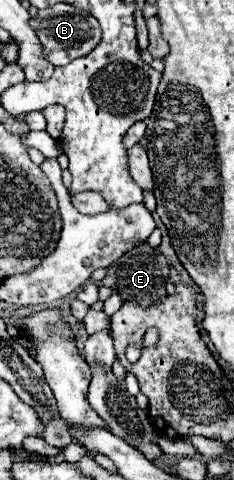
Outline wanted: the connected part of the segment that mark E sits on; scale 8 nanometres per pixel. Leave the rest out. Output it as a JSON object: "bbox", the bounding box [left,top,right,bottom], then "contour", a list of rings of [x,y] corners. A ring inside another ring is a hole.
{"bbox":[114,244,170,306],"contour":[[[140,244],[118,260],[120,268],[116,270],[118,280],[114,290],[122,296],[124,302],[134,300],[142,306],[166,296],[164,282],[168,280],[170,266],[158,248]]]}

